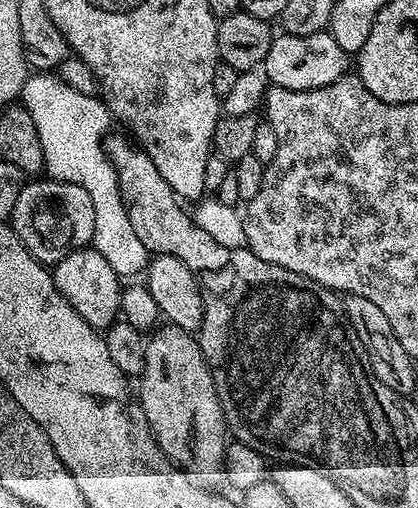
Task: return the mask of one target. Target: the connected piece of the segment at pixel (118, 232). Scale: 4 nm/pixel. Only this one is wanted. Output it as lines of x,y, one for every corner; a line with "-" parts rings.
35,72
28,77
23,86
21,105
27,109
29,116
33,116
37,136
41,136
46,173
56,182
72,182
85,188
85,192
89,192
89,200
93,200
93,249
101,252
101,256
109,260
113,272
120,276
142,275
149,261
149,251
141,240
137,240
133,224
129,224
129,216
121,200
117,172
103,150
103,139
109,133
107,125
113,122
106,105
94,94
77,92
51,72

